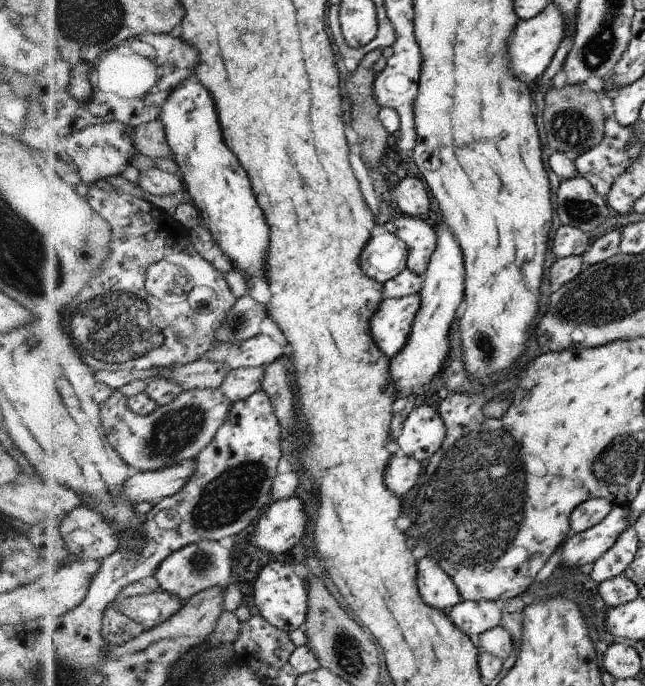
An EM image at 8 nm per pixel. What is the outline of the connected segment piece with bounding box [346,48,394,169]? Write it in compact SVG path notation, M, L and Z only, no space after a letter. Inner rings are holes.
M377 48L370 51L361 63L357 66L357 69L350 74L347 84L347 91L350 94L351 99L351 118L354 119L354 124L350 125L352 134L357 137L359 144L359 151L361 152L362 160L366 166L377 169L378 162L382 161L386 157L386 147L394 141L394 137L386 130L385 124L382 124L380 110L381 107L375 100L373 95L373 84L376 80L376 76L373 74L372 65L376 60L382 56L382 49Z

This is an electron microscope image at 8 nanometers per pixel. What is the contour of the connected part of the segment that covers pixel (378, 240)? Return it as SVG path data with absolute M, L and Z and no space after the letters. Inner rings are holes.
M388 231L376 235L368 243L370 248L362 252L362 268L366 268L366 276L384 284L397 277L407 268L408 249L406 243L398 235Z

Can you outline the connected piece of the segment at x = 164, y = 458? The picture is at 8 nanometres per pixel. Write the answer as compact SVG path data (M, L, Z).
M115 389L102 405L103 423L118 452L140 472L158 471L177 464L198 460L205 448L217 438L236 403L220 389L192 389L173 403L159 407L152 414L140 415L129 406L129 398Z

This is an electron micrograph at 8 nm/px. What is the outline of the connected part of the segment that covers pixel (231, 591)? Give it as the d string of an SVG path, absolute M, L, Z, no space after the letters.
M204 539L173 553L168 560L161 564L156 579L164 591L182 597L185 602L206 589L217 586L226 587L226 610L234 611L242 606L244 596L241 595L240 585L232 575L232 572L234 572L232 566L234 566L232 552L226 546L222 546L222 542Z

